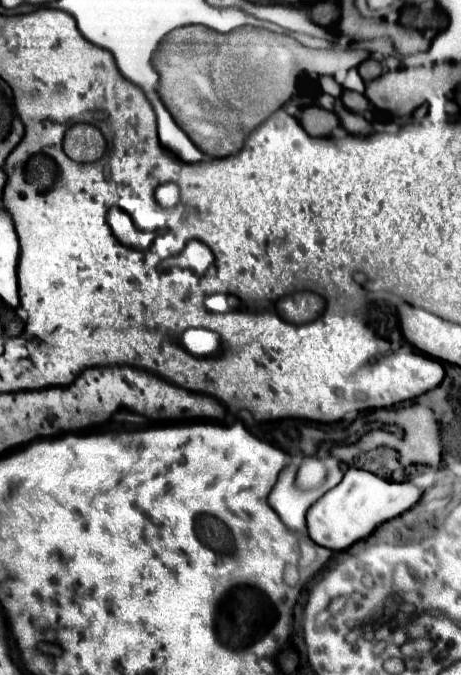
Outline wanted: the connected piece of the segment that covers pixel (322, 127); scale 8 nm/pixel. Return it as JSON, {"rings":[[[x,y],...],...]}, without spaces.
{"rings":[[[319,106],[303,108],[301,114],[299,114],[299,122],[301,122],[301,126],[303,126],[311,136],[317,136],[317,138],[325,138],[325,136],[329,136],[335,128],[341,126],[335,112],[323,110],[323,108],[319,108]]]}

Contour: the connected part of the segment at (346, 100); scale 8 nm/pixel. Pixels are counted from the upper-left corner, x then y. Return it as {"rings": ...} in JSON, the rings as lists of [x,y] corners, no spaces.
{"rings":[[[345,90],[343,94],[341,94],[341,102],[345,104],[345,108],[347,110],[351,110],[351,112],[365,112],[367,108],[369,108],[369,100],[363,96],[363,94],[359,94],[359,92],[351,92],[351,90]]]}

